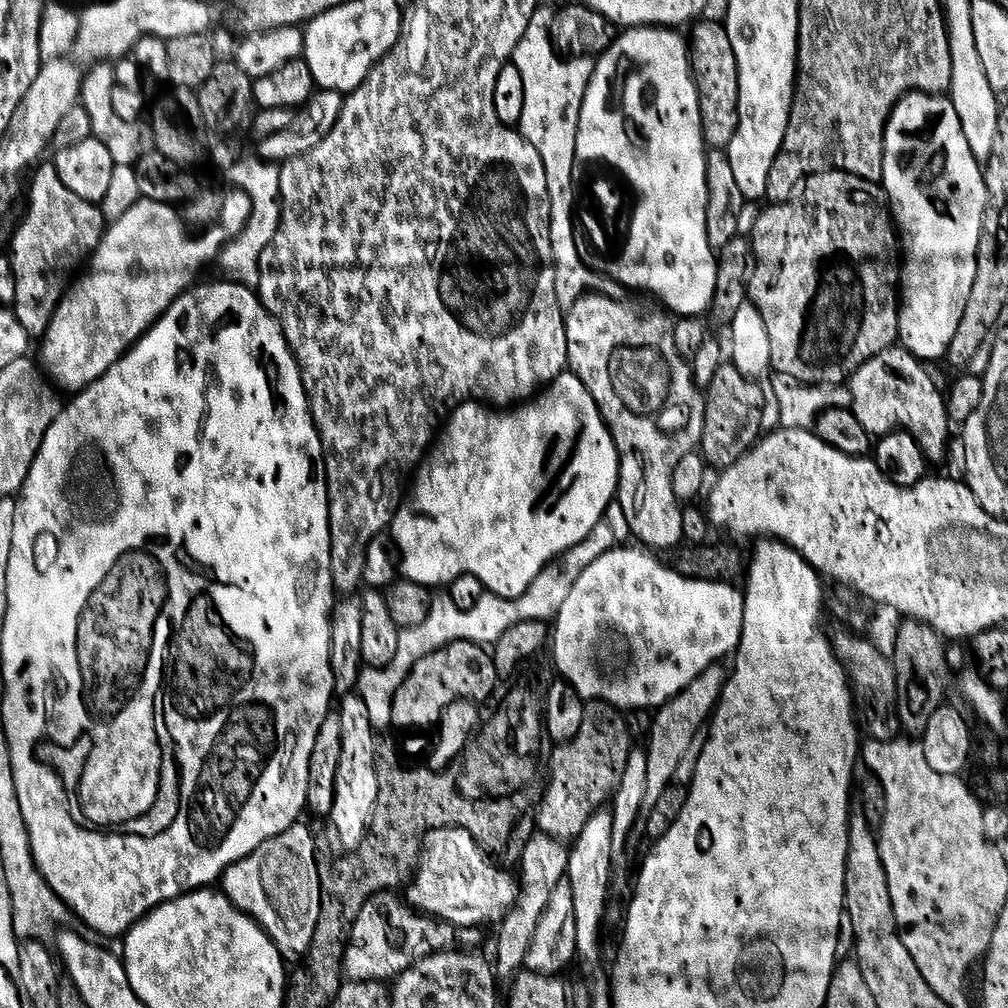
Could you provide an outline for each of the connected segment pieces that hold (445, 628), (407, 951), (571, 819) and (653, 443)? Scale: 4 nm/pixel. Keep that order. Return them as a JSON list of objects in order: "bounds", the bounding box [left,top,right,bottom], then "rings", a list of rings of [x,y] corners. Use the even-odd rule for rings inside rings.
[{"bounds":[358,594,538,730],"rings":[[[448,594],[437,595],[430,606],[430,614],[422,626],[414,626],[401,631],[398,638],[398,654],[384,668],[365,667],[359,673],[358,679],[362,687],[359,694],[366,704],[370,722],[376,730],[393,727],[392,715],[394,714],[394,698],[398,690],[406,682],[406,678],[414,670],[422,658],[434,654],[439,648],[453,644],[459,640],[469,640],[472,644],[481,646],[495,645],[506,631],[518,623],[537,619],[538,612],[532,605],[531,595],[521,596],[519,600],[503,600],[501,596],[484,594],[473,603],[470,608],[459,608],[454,604]]]},{"bounds":[344,890,484,982],"rings":[[[389,890],[371,896],[354,922],[350,943],[344,954],[344,970],[353,981],[367,980],[373,975],[372,971],[376,971],[374,976],[377,981],[392,982],[428,956],[452,949],[479,949],[479,944],[484,940],[479,927],[458,928],[454,924],[443,923],[415,911],[411,904],[401,897],[400,901],[395,895],[395,891]]]},{"bounds":[538,702,630,842],"rings":[[[603,702],[587,705],[582,730],[570,742],[559,745],[551,753],[552,777],[547,778],[548,789],[543,789],[538,805],[541,833],[561,842],[572,842],[591,816],[605,807],[620,781],[630,751],[630,737],[625,713]]]},{"bounds":[567,292,708,549],"rings":[[[590,292],[567,311],[568,368],[588,388],[615,438],[620,454],[620,488],[616,500],[622,506],[623,521],[626,520],[643,545],[653,549],[674,548],[684,540],[684,511],[675,496],[673,476],[680,460],[703,441],[708,402],[703,398],[703,391],[694,385],[691,363],[687,359],[678,360],[681,353],[673,338],[673,319],[665,313],[650,314],[644,310],[630,310],[623,318],[624,307],[623,303],[606,295]],[[655,353],[658,355],[654,356]],[[660,384],[674,384],[666,396],[662,414],[682,422],[690,416],[690,432],[682,426],[674,436],[664,436],[664,432],[658,432],[656,422],[642,420],[640,414],[632,416],[632,410],[646,412],[646,400],[658,406]],[[630,400],[642,406],[632,406]]]}]

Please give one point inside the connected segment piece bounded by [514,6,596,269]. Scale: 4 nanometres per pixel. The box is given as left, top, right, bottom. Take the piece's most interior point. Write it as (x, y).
(552, 113)

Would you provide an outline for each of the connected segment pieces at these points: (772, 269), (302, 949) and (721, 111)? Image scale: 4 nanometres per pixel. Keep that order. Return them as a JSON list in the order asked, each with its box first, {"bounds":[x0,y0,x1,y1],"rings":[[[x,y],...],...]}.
[{"bounds":[746,170,902,385],"rings":[[[839,170],[817,172],[804,181],[798,194],[793,195],[791,200],[787,200],[785,204],[772,204],[756,217],[756,224],[750,235],[754,267],[750,272],[746,292],[768,324],[772,351],[771,367],[797,385],[831,385],[833,382],[847,381],[849,377],[867,366],[875,356],[882,354],[899,341],[902,248],[898,243],[898,232],[894,227],[892,213],[878,192],[876,197],[876,192],[872,188],[875,188],[873,181],[864,180],[861,176],[852,176],[848,172]]]},{"bounds":[222,822,324,961],"rings":[[[297,822],[290,826],[290,830],[270,838],[262,846],[258,846],[258,850],[254,850],[237,864],[230,865],[222,877],[222,891],[232,901],[232,905],[252,917],[267,932],[285,961],[303,961],[312,948],[314,932],[318,930],[320,921],[324,893],[320,889],[321,875],[322,869],[316,861],[316,840],[304,822]]]},{"bounds":[691,20,740,150],"rings":[[[707,20],[700,22],[705,24],[697,23],[691,29],[692,78],[696,81],[696,93],[700,99],[698,111],[700,129],[704,131],[704,143],[712,150],[726,150],[730,142],[734,142],[740,121],[740,75],[727,27],[723,23],[715,24],[714,21]]]}]

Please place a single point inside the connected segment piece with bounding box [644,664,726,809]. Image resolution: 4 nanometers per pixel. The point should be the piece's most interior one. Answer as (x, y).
(676, 724)

